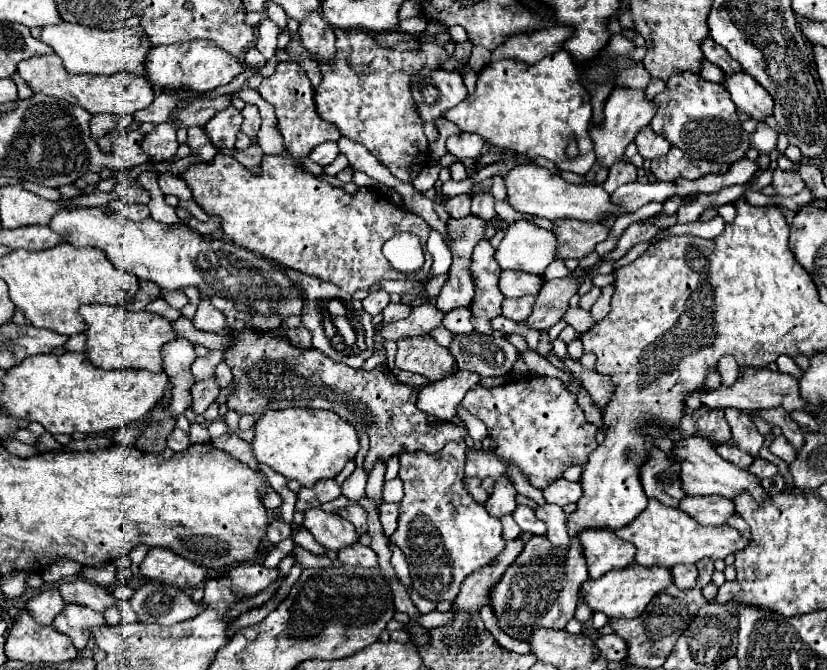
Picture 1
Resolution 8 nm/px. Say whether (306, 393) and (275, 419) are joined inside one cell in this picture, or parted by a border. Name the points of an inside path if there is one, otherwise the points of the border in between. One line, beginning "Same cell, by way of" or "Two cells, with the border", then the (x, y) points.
Two cells, with the border (256, 419), (261, 418), (268, 410), (285, 410), (289, 407), (331, 410), (339, 414), (340, 418), (352, 424), (359, 433)

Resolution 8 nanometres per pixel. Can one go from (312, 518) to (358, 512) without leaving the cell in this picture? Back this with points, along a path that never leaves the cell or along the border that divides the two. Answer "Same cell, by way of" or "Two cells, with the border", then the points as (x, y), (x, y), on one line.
Two cells, with the border (337, 513), (353, 524), (358, 538)

